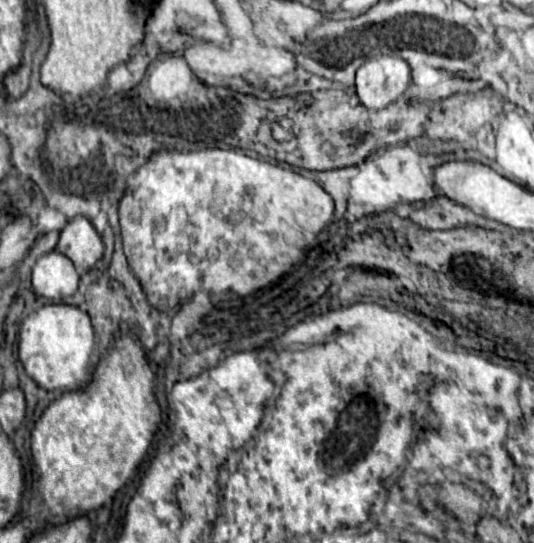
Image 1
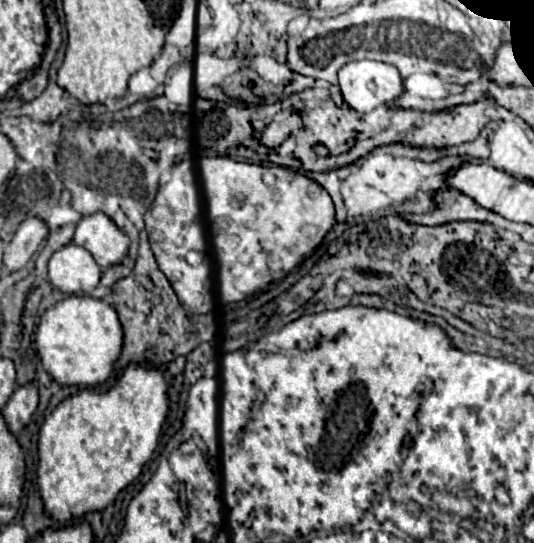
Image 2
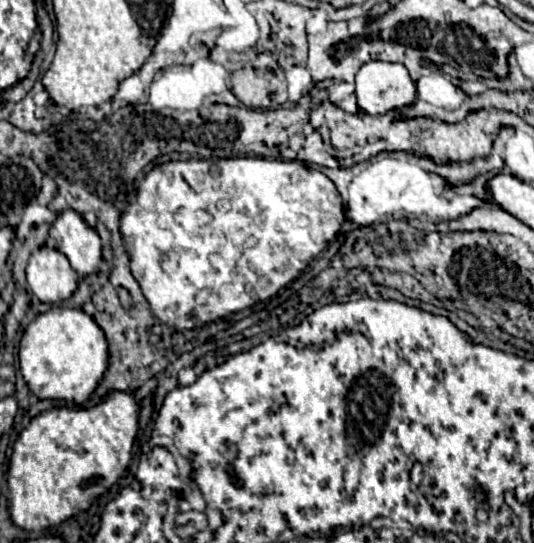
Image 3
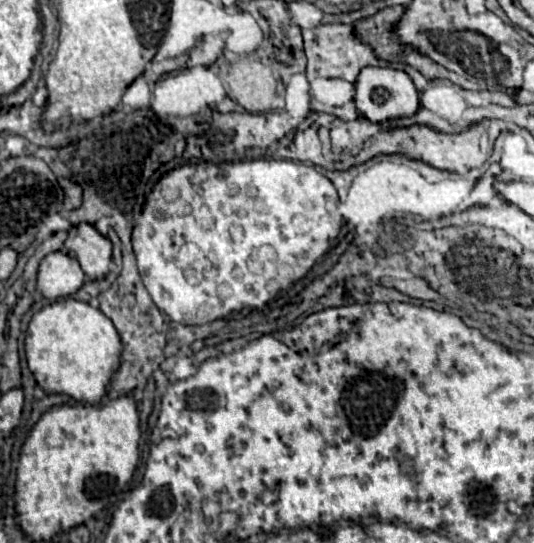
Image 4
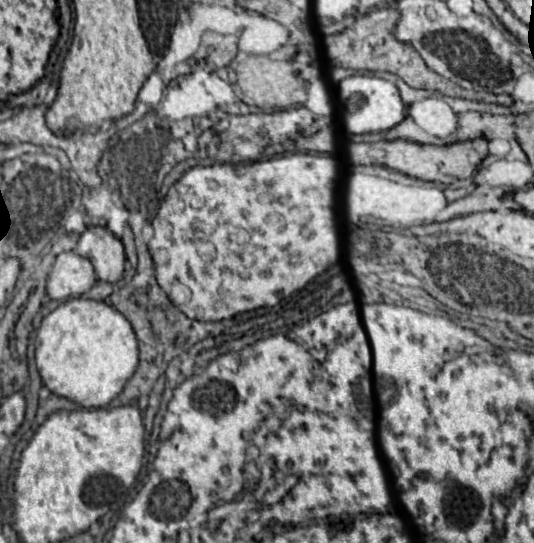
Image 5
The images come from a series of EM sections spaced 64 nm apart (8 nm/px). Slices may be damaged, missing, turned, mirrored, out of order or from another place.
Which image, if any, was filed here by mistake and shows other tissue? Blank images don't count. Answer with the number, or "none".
none

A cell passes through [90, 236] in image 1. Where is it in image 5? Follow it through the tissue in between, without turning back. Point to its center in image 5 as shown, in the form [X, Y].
[106, 252]

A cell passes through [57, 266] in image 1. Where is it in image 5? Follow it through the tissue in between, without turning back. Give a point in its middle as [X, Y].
[72, 277]

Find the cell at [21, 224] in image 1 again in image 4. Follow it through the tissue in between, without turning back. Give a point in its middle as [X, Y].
[5, 262]

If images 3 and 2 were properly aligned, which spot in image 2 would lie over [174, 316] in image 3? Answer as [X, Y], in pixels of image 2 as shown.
[197, 307]

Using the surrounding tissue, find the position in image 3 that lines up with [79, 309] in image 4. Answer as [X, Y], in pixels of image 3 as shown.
[75, 319]

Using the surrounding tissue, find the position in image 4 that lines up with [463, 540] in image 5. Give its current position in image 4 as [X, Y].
[484, 535]

